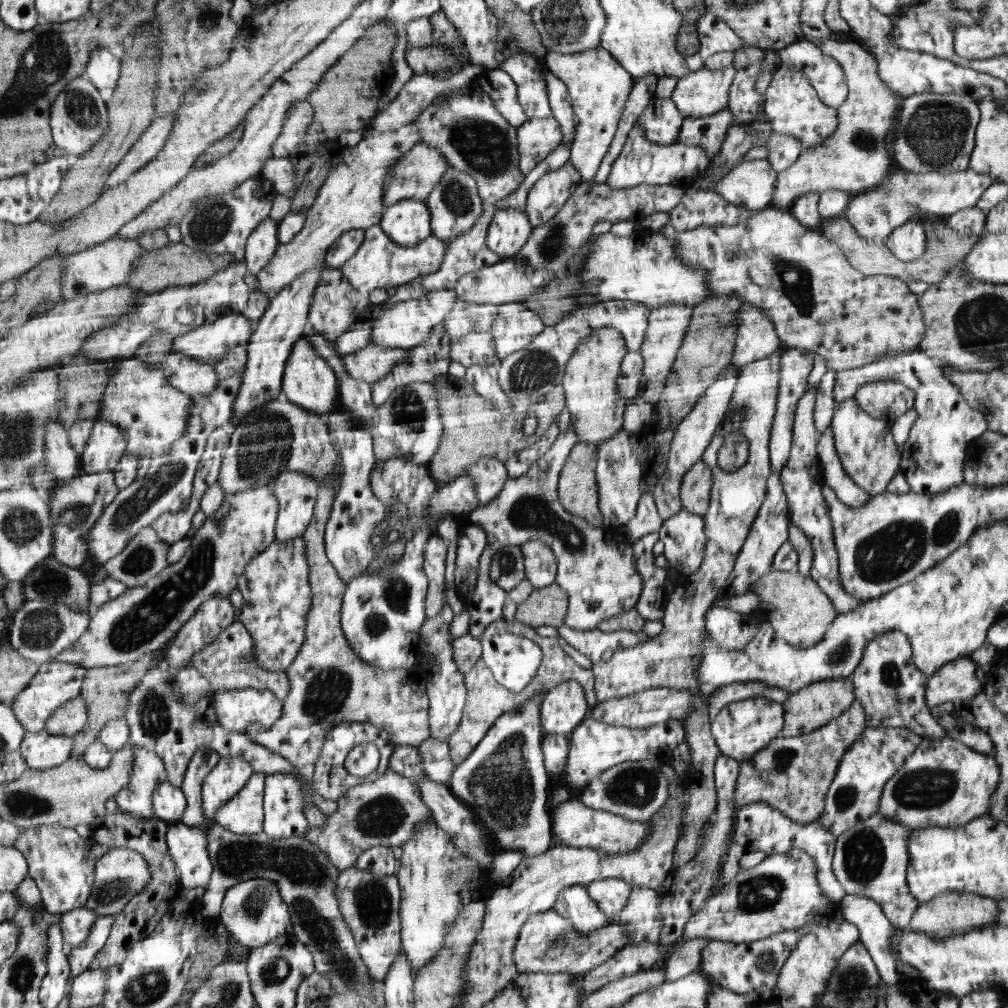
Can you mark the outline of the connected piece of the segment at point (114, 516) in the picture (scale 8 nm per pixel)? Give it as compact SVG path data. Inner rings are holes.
M232 375L226 380L221 380L218 389L210 393L208 397L191 398L184 437L176 441L168 455L152 458L146 475L119 490L114 502L104 508L102 516L89 530L85 540L91 556L99 564L103 566L107 560L114 559L114 556L124 550L130 540L138 535L140 529L151 526L163 513L188 508L195 470L205 452L208 436L219 427L226 428L226 431L230 429L240 380L238 375Z

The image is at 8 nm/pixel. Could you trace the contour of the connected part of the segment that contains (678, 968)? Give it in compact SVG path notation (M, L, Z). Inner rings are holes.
M707 938L682 939L679 945L676 944L674 952L664 962L664 982L674 982L700 970L701 954L709 942Z

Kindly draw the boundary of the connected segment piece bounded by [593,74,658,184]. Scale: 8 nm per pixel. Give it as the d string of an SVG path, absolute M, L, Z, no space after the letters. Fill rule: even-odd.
M646 74L644 78L636 78L634 86L626 102L624 102L624 112L622 112L622 118L618 122L618 130L614 133L612 144L610 144L606 156L600 162L600 168L593 179L594 183L605 183L610 170L612 170L612 163L622 151L628 132L634 126L634 123L637 122L637 118L642 111L649 105L651 99L653 99L657 80L658 78L654 74Z

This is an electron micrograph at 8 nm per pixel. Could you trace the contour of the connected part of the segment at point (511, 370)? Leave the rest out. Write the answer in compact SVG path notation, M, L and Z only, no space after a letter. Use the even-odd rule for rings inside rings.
M614 299L599 302L594 306L582 306L580 310L565 316L558 324L546 326L524 350L505 356L497 364L498 385L514 405L514 413L522 412L530 405L533 406L553 391L554 387L561 385L564 382L569 360L578 351L579 344L603 326L615 328L622 335L627 352L639 351L645 339L650 313L645 304L631 300Z

